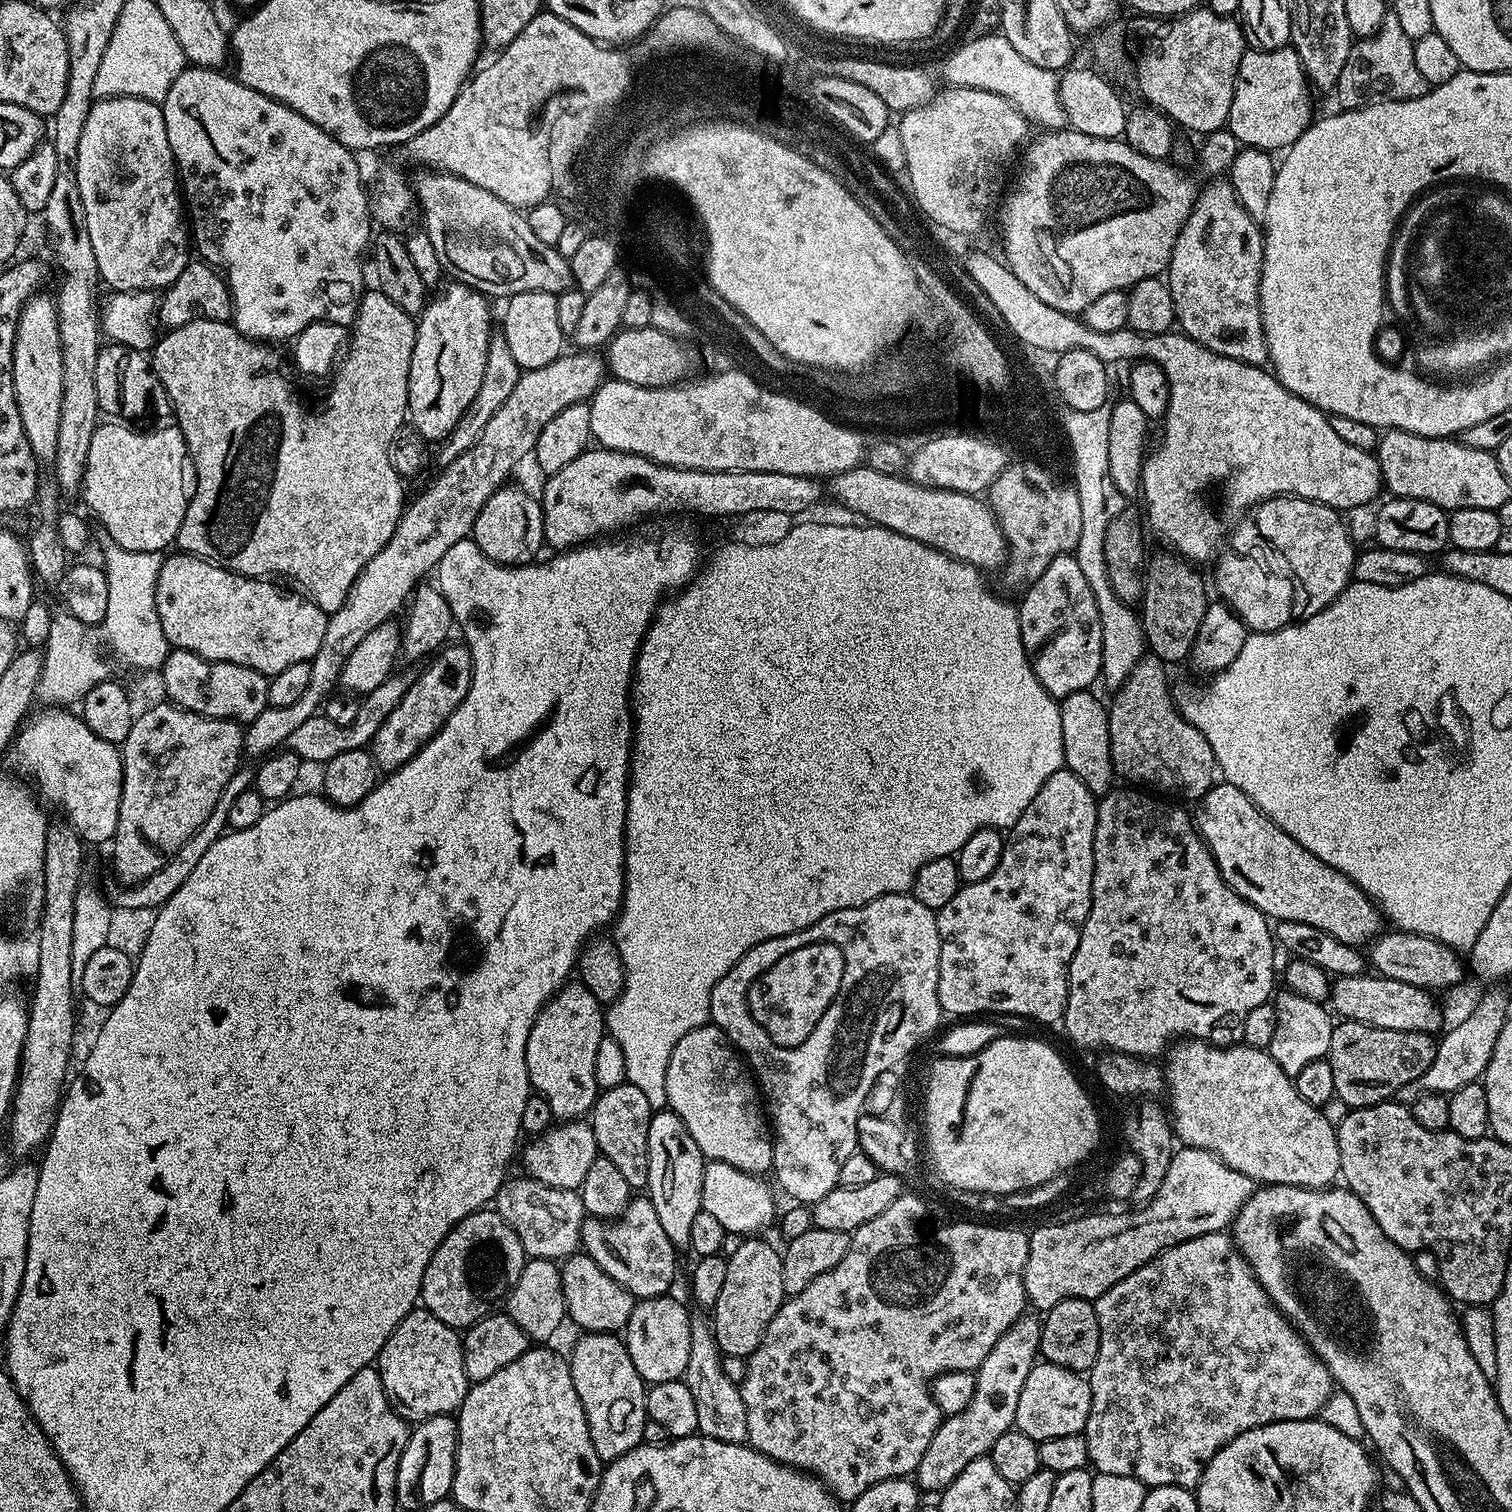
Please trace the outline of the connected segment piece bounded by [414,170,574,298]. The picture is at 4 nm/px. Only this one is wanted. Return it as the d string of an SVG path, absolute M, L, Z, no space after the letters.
M424 170L414 180L414 191L419 211L424 216L422 231L428 235L438 254L438 262L445 266L453 281L483 292L489 298L507 298L523 292L562 293L573 287L572 265L569 257L563 256L556 247L534 238L527 215L521 209L511 208L502 198L494 198L490 190L482 190L472 180L451 176L443 170Z

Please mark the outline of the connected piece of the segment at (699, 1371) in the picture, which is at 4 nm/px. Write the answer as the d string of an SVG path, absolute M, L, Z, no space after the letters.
M696 1314L692 1316L692 1337L690 1338L690 1362L686 1362L683 1374L684 1385L694 1398L698 1409L699 1435L709 1436L722 1442L742 1444L748 1439L746 1430L746 1406L738 1385L727 1378L723 1370L722 1353L716 1344L709 1321Z

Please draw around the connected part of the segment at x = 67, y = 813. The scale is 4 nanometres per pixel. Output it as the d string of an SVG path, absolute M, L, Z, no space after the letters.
M44 706L35 716L27 717L26 723L16 734L16 739L10 748L10 756L16 759L16 768L26 775L32 776L31 783L38 789L39 795L57 804L61 808L63 819L68 821L80 836L81 841L92 844L107 845L118 826L118 806L122 802L122 762L121 749L115 744L103 741L90 727L84 724L79 715L67 716L60 706Z

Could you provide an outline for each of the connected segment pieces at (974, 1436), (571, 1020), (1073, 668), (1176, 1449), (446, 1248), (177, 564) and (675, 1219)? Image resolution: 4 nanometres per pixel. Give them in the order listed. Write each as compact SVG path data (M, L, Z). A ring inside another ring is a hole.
M1025 1314L1017 1318L1014 1326L994 1342L994 1350L986 1354L986 1358L976 1369L976 1385L974 1398L970 1398L970 1406L962 1410L962 1414L944 1416L941 1419L934 1438L930 1438L930 1446L926 1446L926 1454L922 1454L922 1462L918 1462L914 1479L925 1493L939 1494L978 1458L991 1453L994 1442L1002 1438L1002 1434L1013 1431L1018 1414L1018 1394L1022 1394L1022 1385L1026 1382L1026 1374L1038 1363L1040 1351L1039 1315Z
M569 982L559 988L544 1004L544 1008L536 1015L534 1026L530 1026L530 1038L526 1038L526 1070L531 1091L541 1096L550 1106L553 1117L557 1121L567 1122L587 1117L591 1113L598 1095L594 1078L594 1057L598 1055L598 1042L606 1035L606 1012L579 982Z
M1072 554L1054 558L1054 562L1046 566L1046 574L1027 585L1024 594L1024 601L1018 604L1020 637L1038 682L1042 682L1042 686L1057 702L1070 694L1089 691L1092 683L1099 681L1102 676L1102 618L1098 614L1094 590L1090 590L1090 582L1086 582L1084 566Z
M1227 1231L1202 1234L1198 1238L1190 1238L1178 1246L1166 1249L1161 1256L1156 1256L1146 1266L1134 1270L1134 1274L1122 1278L1122 1282L1106 1290L1106 1294L1099 1296L1094 1303L1100 1327L1100 1345L1098 1358L1087 1377L1092 1397L1090 1414L1086 1418L1083 1434L1086 1446L1090 1446L1088 1458L1091 1467L1096 1472L1126 1474L1130 1478L1138 1478L1138 1482L1142 1482L1148 1488L1182 1486L1195 1489L1210 1458L1214 1458L1214 1454L1218 1454L1222 1446L1238 1438L1238 1434L1246 1434L1246 1430L1254 1430L1258 1426L1283 1420L1311 1420L1323 1409L1328 1397L1333 1395L1334 1381L1328 1368L1312 1353L1290 1321L1276 1309L1276 1303L1256 1281L1252 1267L1240 1255Z
M481 1210L462 1218L442 1238L442 1246L434 1250L430 1266L426 1266L420 1300L423 1307L438 1317L446 1326L467 1330L489 1315L496 1303L507 1297L518 1282L526 1257L524 1247L514 1230L494 1210Z
M187 554L165 555L164 565L158 576L158 586L156 587L156 605L158 606L158 618L162 622L162 634L166 634L169 645L172 648L181 648L190 650L207 660L217 660L218 662L230 662L238 666L250 666L250 670L258 670L264 676L269 678L277 676L286 666L294 666L294 662L311 662L314 654L318 654L318 646L322 646L322 637L326 635L326 622L329 613L324 612L319 606L307 595L299 594L295 596L292 592L279 592L275 588L275 583L269 582L264 578L255 576L240 576L236 572L231 572L225 568L220 568L212 564L209 560L202 560L198 556Z
M660 1110L650 1122L648 1153L650 1178L646 1189L647 1199L651 1200L654 1210L658 1210L658 1222L662 1222L666 1238L670 1238L677 1250L687 1249L694 1217L702 1210L702 1178L706 1163L702 1150L698 1150L698 1142L690 1138L690 1130L686 1130L678 1114L671 1110Z

